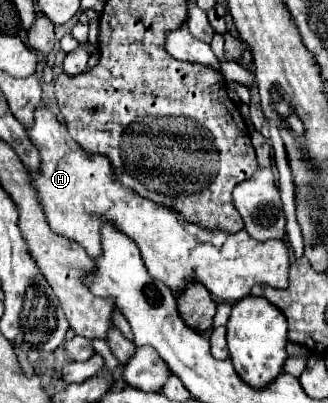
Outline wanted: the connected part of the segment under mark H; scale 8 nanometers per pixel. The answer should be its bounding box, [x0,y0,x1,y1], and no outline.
[26,108,290,302]

